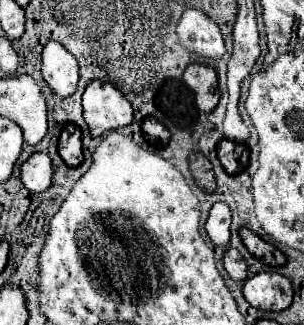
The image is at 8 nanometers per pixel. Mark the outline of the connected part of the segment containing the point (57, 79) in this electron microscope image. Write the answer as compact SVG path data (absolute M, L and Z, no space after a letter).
M49 41L43 49L43 79L55 95L67 97L75 91L79 79L77 59L57 41Z

